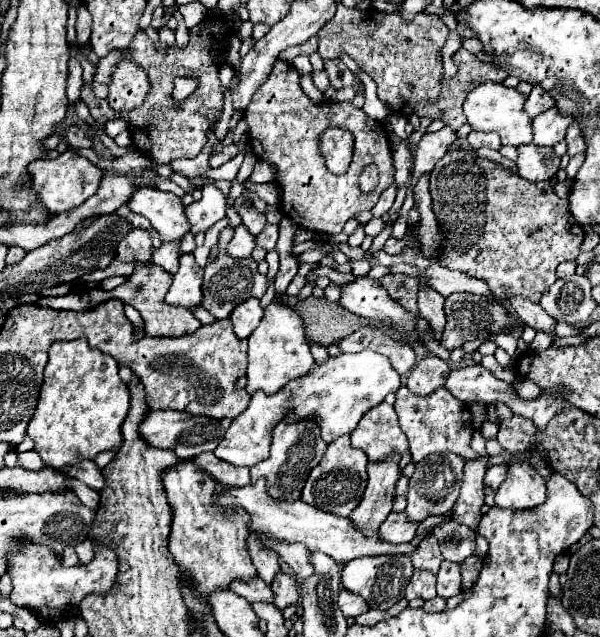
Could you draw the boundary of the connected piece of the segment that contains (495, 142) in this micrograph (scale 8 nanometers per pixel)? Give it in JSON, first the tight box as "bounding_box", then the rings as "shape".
{"bounding_box":[467,131,501,151],"shape":[[[471,131],[471,133],[467,135],[467,141],[469,141],[469,145],[471,145],[473,149],[489,147],[489,149],[499,151],[499,147],[501,147],[499,135],[495,135],[495,133],[481,133],[481,131],[477,133],[477,131]]]}

